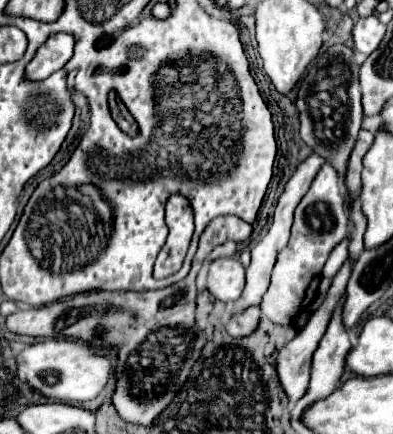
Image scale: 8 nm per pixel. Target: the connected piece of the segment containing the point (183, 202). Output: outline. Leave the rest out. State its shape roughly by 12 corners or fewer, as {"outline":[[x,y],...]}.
{"outline":[[169,196],[169,236],[155,261],[155,278],[183,266],[193,236],[185,196]]}

